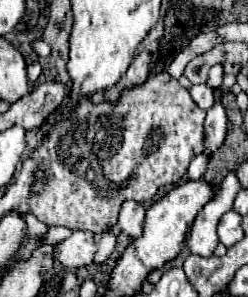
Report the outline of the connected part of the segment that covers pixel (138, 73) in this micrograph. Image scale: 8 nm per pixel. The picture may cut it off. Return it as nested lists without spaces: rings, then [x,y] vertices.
[[[142,51],[140,55],[136,55],[136,57],[132,59],[128,71],[120,77],[118,83],[114,83],[110,89],[104,89],[104,91],[94,93],[92,99],[94,99],[96,103],[100,103],[100,101],[104,101],[104,99],[116,101],[118,95],[120,95],[120,91],[124,91],[126,87],[134,87],[134,85],[140,85],[140,83],[146,81],[146,77],[148,77],[148,73],[150,73],[148,65],[150,65],[150,53],[148,53],[148,51]]]

